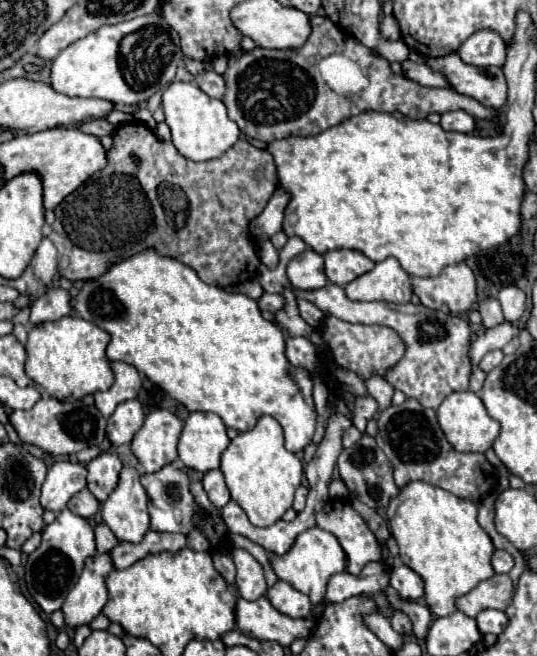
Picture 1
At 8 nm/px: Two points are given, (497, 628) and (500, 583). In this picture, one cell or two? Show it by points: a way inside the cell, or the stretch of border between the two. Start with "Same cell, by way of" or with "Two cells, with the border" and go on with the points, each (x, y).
Two cells, with the border (475, 619), (479, 612), (482, 612), (486, 609), (505, 611)

